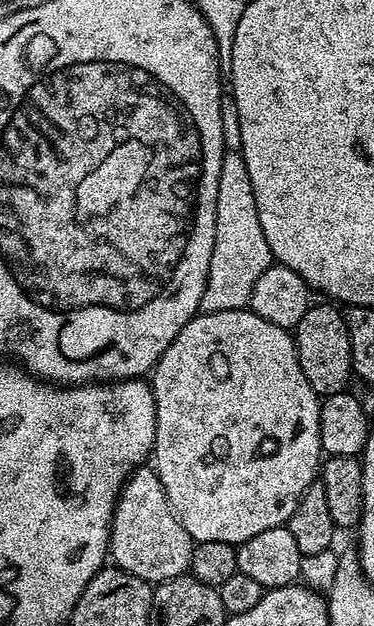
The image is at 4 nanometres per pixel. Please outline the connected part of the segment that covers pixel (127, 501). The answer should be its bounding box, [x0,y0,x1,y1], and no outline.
[110,464,196,584]

